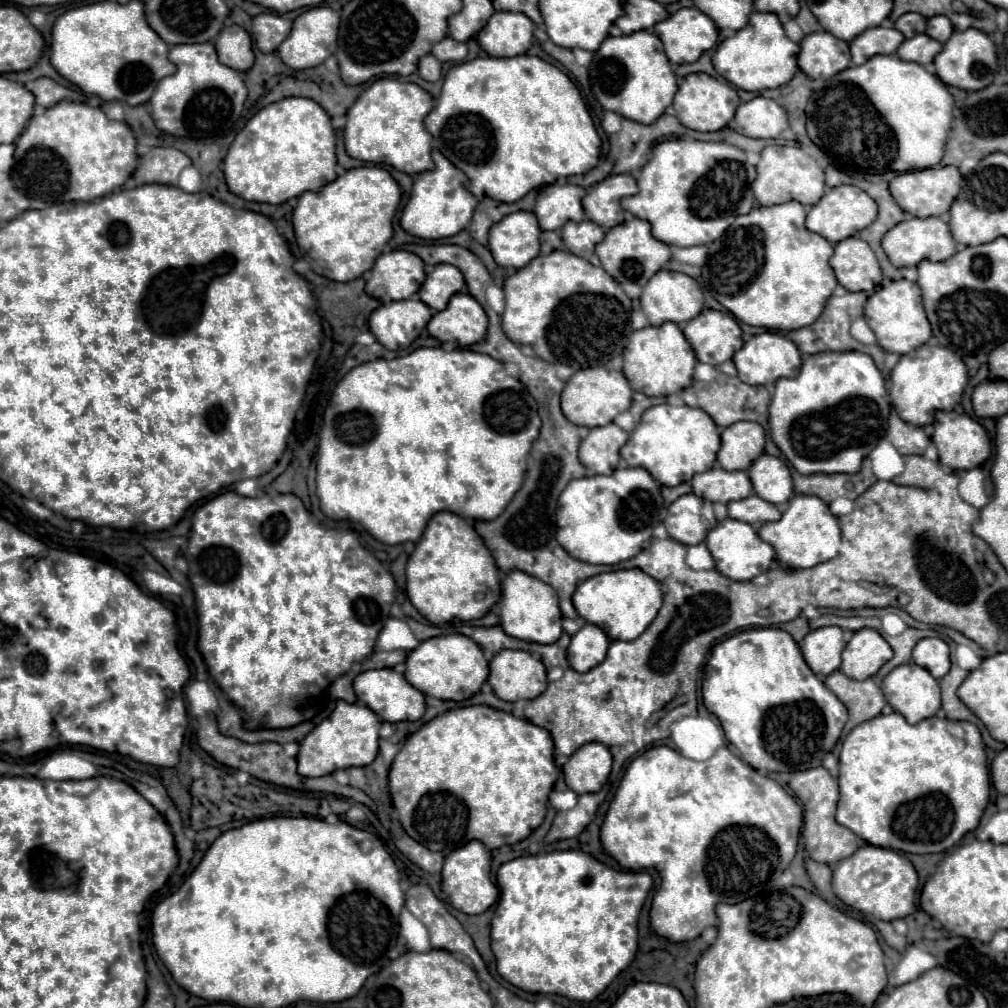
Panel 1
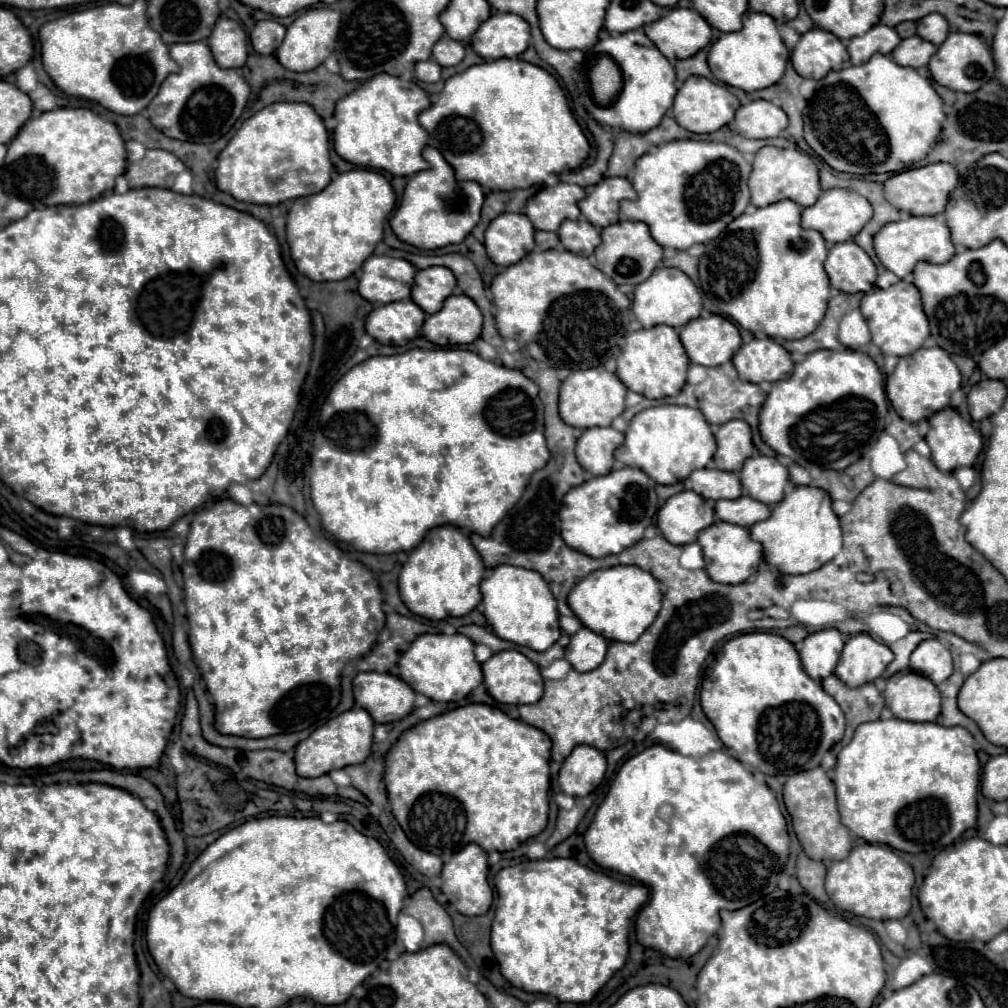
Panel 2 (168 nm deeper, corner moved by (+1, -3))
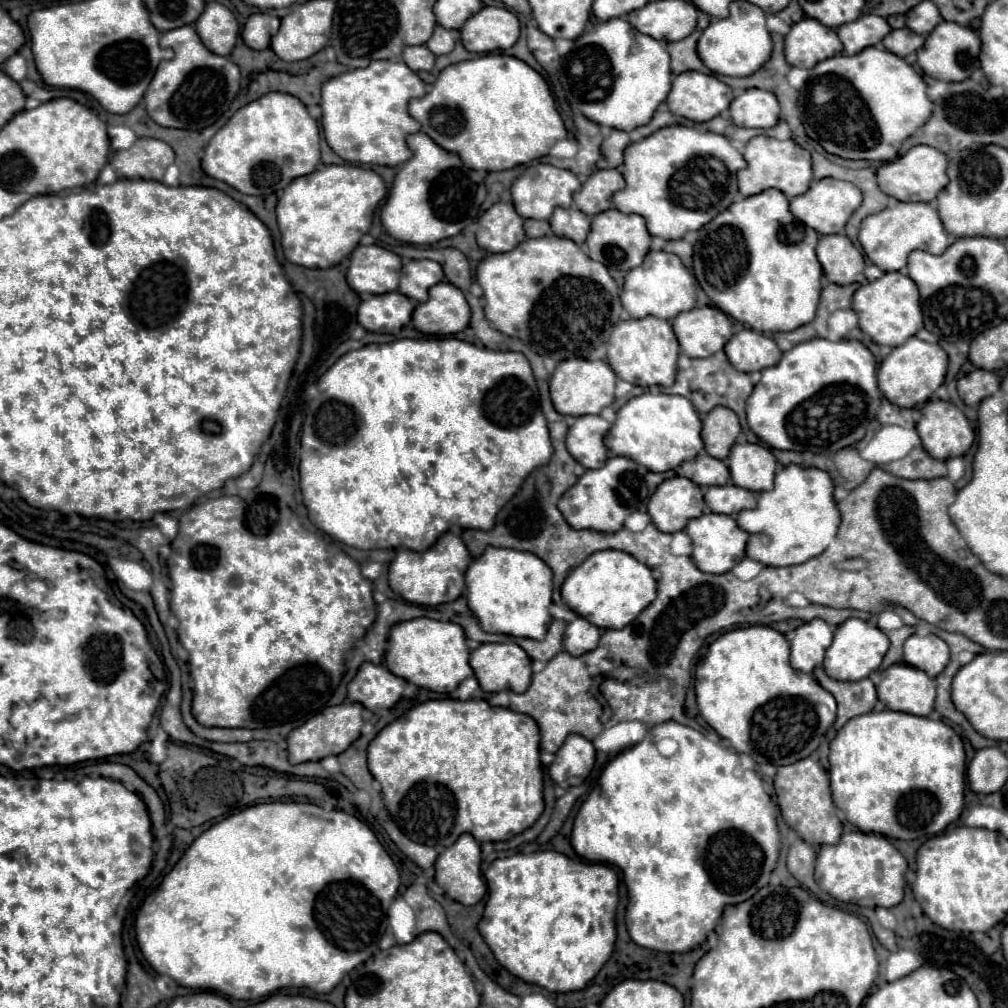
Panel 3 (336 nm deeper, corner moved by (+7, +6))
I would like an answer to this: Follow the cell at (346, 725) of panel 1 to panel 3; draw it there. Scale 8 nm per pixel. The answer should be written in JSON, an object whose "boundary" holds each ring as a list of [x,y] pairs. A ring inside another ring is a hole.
{"boundary":[[[351,701],[335,705],[335,707],[327,707],[321,713],[317,713],[315,717],[311,717],[301,727],[297,727],[289,733],[289,737],[287,737],[289,761],[293,765],[299,765],[305,761],[321,761],[323,757],[343,753],[361,735],[361,727],[363,727],[361,713],[363,713],[363,705],[357,705]]]}

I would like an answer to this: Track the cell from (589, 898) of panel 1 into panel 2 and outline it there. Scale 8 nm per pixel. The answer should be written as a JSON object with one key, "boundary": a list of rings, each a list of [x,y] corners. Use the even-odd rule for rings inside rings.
{"boundary":[[[551,858],[551,860],[525,860],[517,866],[509,866],[503,868],[495,874],[493,878],[495,885],[495,916],[493,918],[490,945],[493,948],[493,954],[501,966],[501,974],[517,988],[527,990],[527,992],[537,992],[537,994],[547,994],[547,996],[555,996],[561,1002],[589,1002],[603,986],[605,982],[623,968],[627,954],[629,954],[629,942],[627,942],[627,934],[629,934],[629,926],[633,916],[637,914],[637,910],[647,902],[647,888],[641,884],[625,884],[619,882],[615,878],[609,878],[607,874],[595,872],[587,866],[581,866],[577,860],[573,858]]]}

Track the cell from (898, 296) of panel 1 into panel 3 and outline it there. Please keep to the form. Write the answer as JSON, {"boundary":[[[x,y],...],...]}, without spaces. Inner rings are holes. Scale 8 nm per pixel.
{"boundary":[[[885,273],[881,279],[861,285],[853,295],[853,311],[859,317],[859,327],[877,345],[903,345],[923,327],[923,313],[919,305],[919,289],[903,273]]]}

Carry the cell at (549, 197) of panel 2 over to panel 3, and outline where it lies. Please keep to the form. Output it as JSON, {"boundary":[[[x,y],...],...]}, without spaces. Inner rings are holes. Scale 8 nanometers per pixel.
{"boundary":[[[533,165],[529,167],[511,187],[513,195],[513,205],[517,213],[525,219],[549,219],[555,207],[571,207],[573,205],[573,193],[581,189],[579,179],[567,171],[567,169],[557,169],[553,165]]]}

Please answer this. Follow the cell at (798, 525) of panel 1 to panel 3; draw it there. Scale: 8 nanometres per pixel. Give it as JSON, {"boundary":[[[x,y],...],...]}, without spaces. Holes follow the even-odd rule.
{"boundary":[[[787,465],[775,475],[775,487],[759,493],[757,507],[739,513],[737,525],[751,535],[747,545],[749,559],[769,567],[805,563],[823,553],[837,535],[839,511],[833,501],[833,481],[821,469]]]}

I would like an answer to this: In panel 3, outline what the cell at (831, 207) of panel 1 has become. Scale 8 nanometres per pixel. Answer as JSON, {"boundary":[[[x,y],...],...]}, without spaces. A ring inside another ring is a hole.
{"boundary":[[[819,179],[811,183],[807,193],[791,199],[791,213],[799,221],[815,229],[819,235],[831,235],[831,233],[841,233],[845,229],[849,217],[861,205],[861,201],[863,201],[861,191],[853,183],[839,179]]]}

